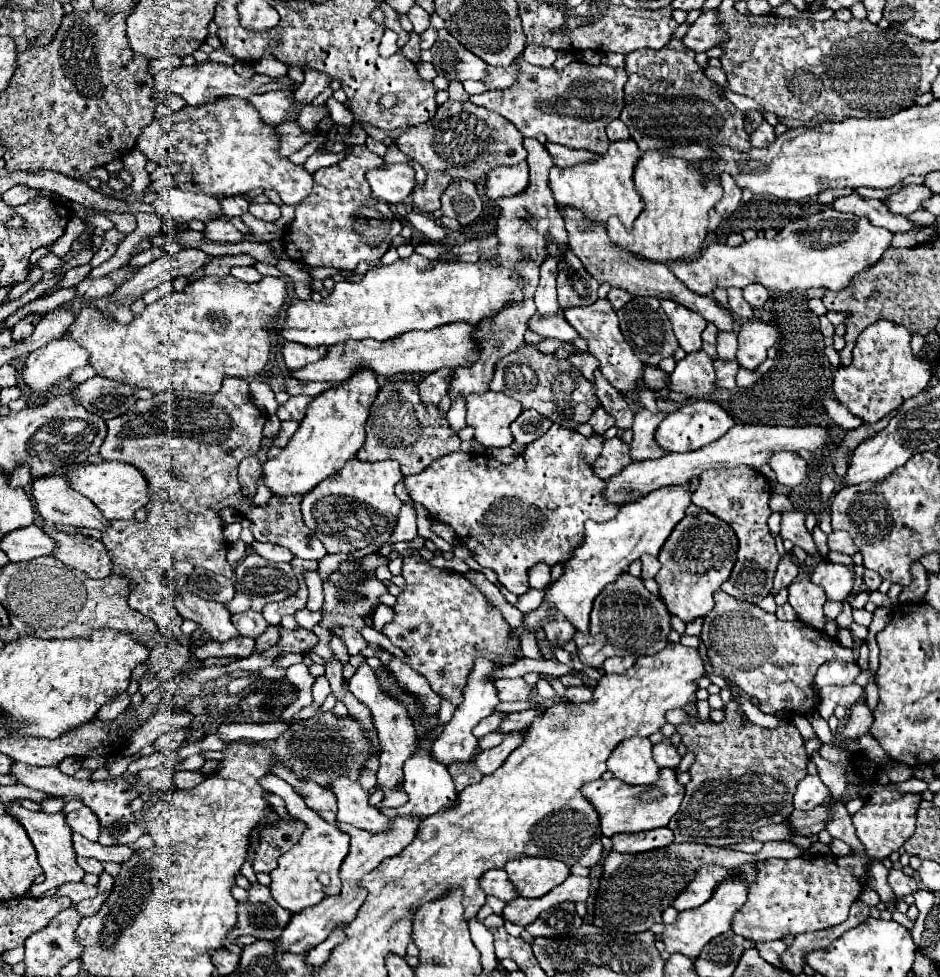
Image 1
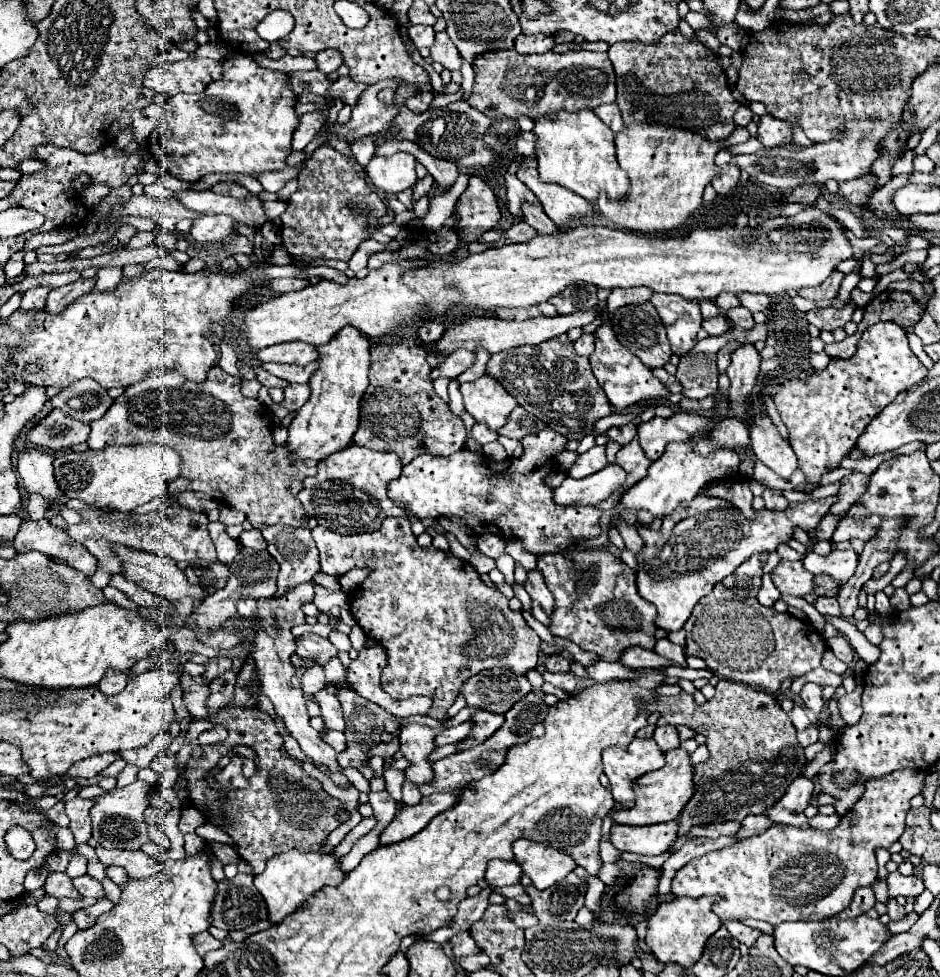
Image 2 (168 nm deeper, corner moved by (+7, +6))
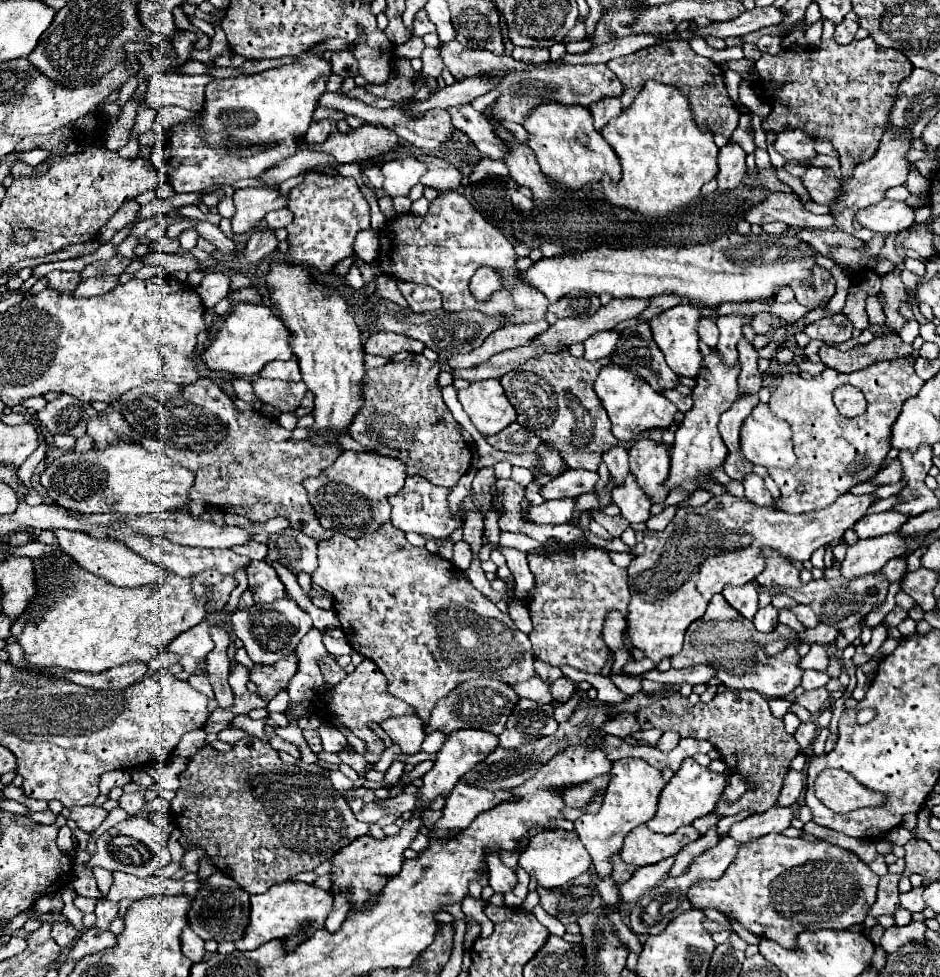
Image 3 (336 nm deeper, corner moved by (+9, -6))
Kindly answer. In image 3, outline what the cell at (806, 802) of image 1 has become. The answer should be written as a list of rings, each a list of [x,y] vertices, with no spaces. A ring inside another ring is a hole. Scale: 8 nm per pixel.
[[[773,806],[769,808],[769,812],[761,812],[755,816],[749,816],[737,824],[731,826],[729,836],[733,840],[737,840],[739,844],[747,844],[751,840],[757,840],[765,834],[771,832],[783,832],[793,820],[793,810],[791,808],[779,808]]]

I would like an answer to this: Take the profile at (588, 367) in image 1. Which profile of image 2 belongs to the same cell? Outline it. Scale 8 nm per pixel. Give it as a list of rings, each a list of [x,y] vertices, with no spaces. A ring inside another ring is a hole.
[[[583,334],[583,336],[575,342],[575,352],[579,352],[579,356],[591,356],[593,348],[595,348],[593,334]]]

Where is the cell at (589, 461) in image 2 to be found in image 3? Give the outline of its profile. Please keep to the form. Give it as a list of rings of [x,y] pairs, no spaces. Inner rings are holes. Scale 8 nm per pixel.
[[[567,470],[563,476],[553,478],[545,486],[541,486],[541,496],[545,500],[577,498],[579,494],[593,492],[597,480],[599,480],[599,474],[597,472],[589,472],[589,470]]]

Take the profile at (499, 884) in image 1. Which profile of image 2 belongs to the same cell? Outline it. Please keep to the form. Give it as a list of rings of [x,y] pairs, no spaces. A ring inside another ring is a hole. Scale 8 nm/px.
[[[491,860],[485,872],[485,882],[487,886],[509,886],[509,884],[519,884],[521,880],[521,868],[515,862],[505,862],[505,860]]]

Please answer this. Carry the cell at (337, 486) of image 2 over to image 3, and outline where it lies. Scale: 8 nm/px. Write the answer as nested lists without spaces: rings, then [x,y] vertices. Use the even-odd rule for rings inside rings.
[[[345,450],[319,476],[305,478],[303,486],[309,492],[311,506],[315,508],[323,528],[359,538],[367,532],[375,532],[383,522],[389,520],[389,496],[403,488],[405,478],[405,464],[397,458],[375,452]]]

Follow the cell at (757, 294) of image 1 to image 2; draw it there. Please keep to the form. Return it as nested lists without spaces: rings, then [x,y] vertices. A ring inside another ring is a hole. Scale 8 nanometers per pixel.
[[[739,292],[737,294],[739,302],[749,310],[749,312],[759,312],[759,310],[765,310],[769,306],[769,296],[763,296],[763,294],[753,294],[753,292]]]

